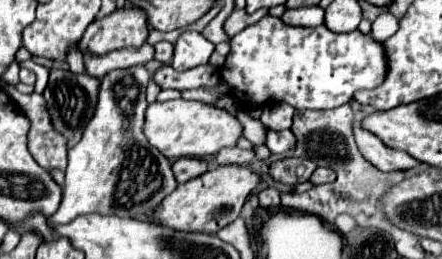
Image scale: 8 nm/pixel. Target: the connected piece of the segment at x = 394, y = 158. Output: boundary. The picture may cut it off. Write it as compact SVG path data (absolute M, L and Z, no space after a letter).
M362 127L354 129L354 137L356 137L356 145L358 145L360 153L364 155L364 159L370 161L376 169L382 169L382 171L410 171L410 169L420 165L420 161L410 157L406 151L396 151L396 149L384 147L384 143L374 139L374 135L364 131Z

